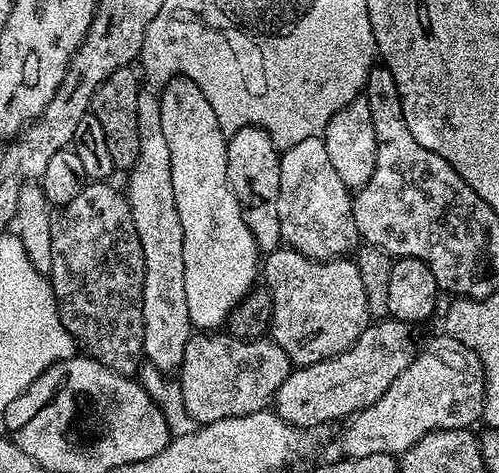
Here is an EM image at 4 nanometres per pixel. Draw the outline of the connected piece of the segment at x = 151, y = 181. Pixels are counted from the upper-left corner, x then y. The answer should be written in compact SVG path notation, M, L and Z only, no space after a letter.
M139 91L136 96L135 120L138 130L138 158L129 169L126 199L131 207L131 218L138 231L142 244L144 262L143 286L143 350L147 363L152 364L160 372L173 373L179 369L185 354L186 342L192 335L193 327L189 320L186 303L185 262L182 255L182 226L178 218L177 207L174 206L173 179L170 178L170 148L163 135L161 104L155 92Z

